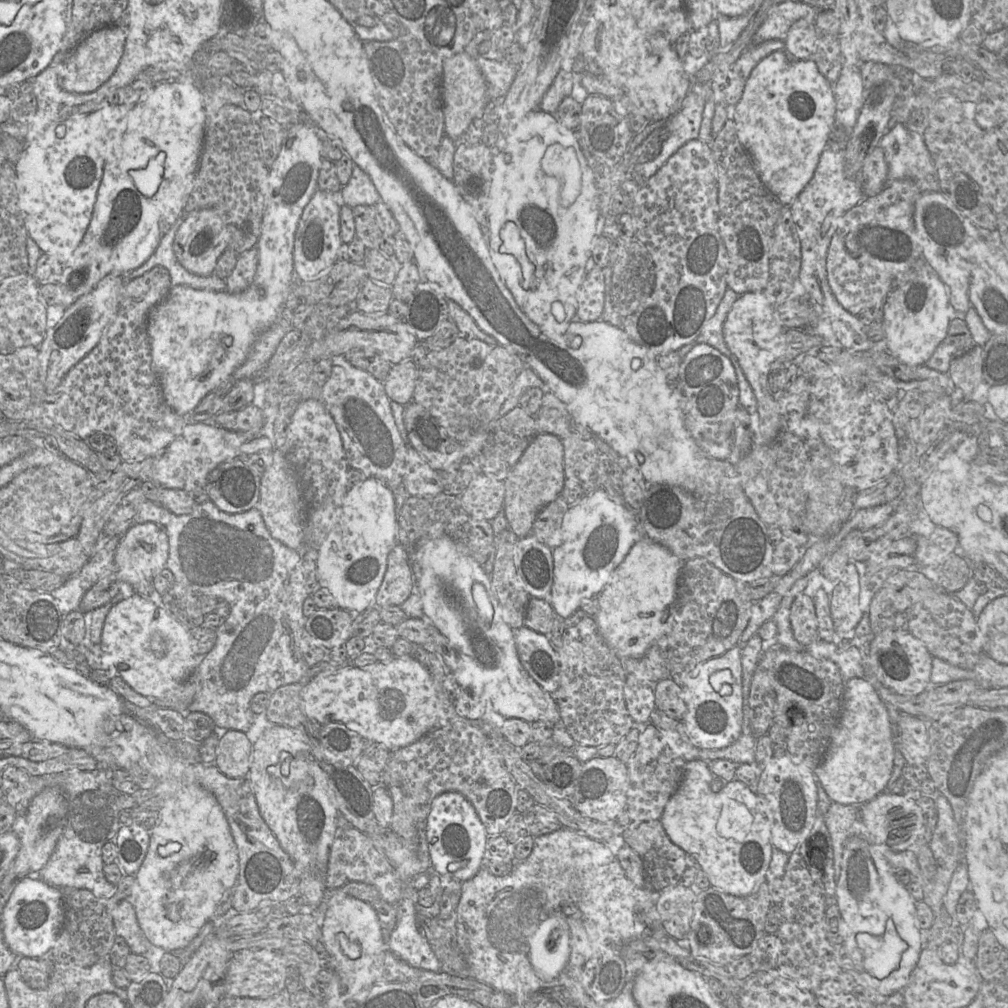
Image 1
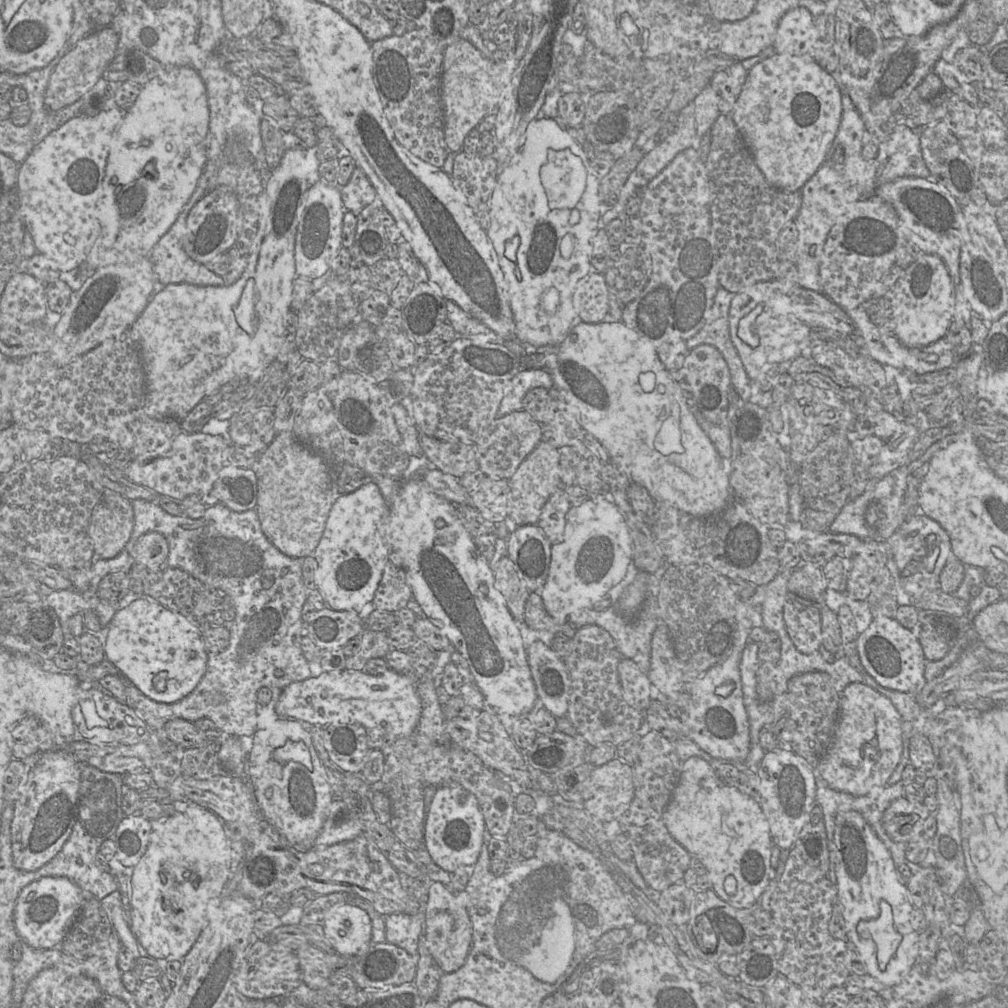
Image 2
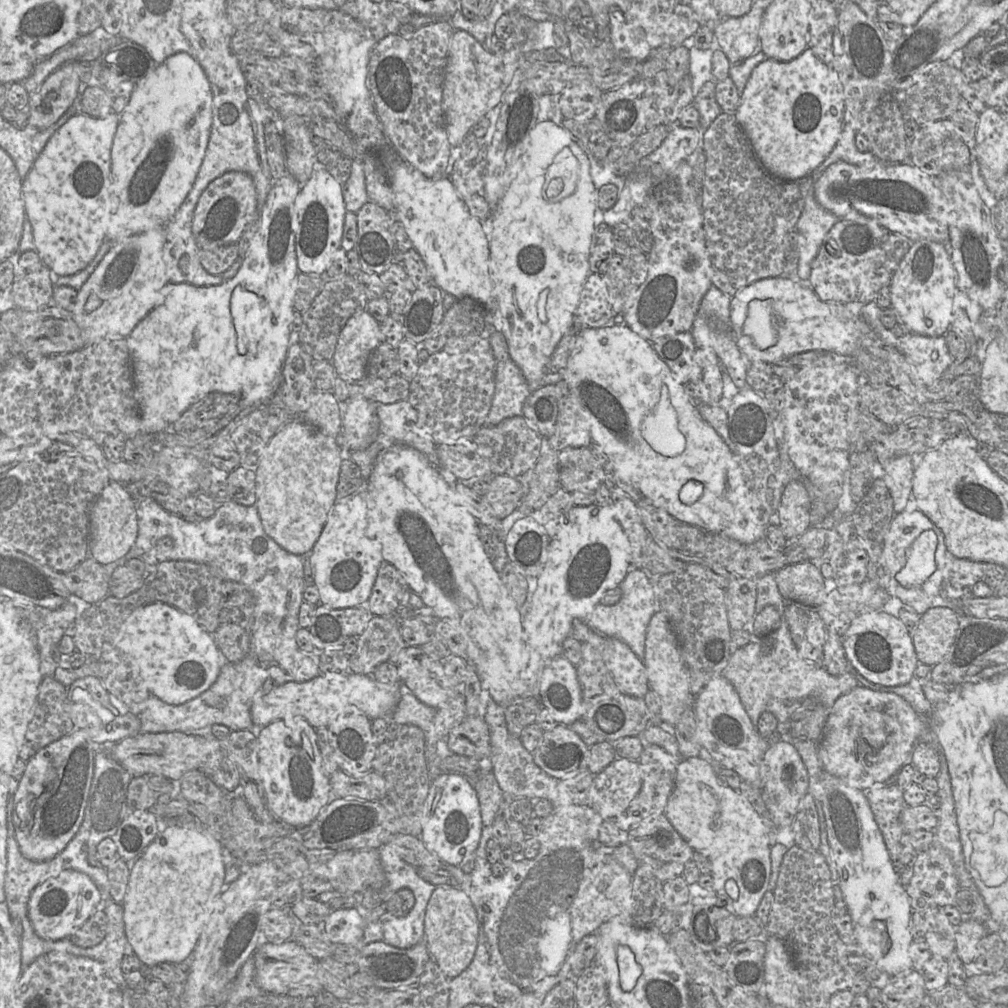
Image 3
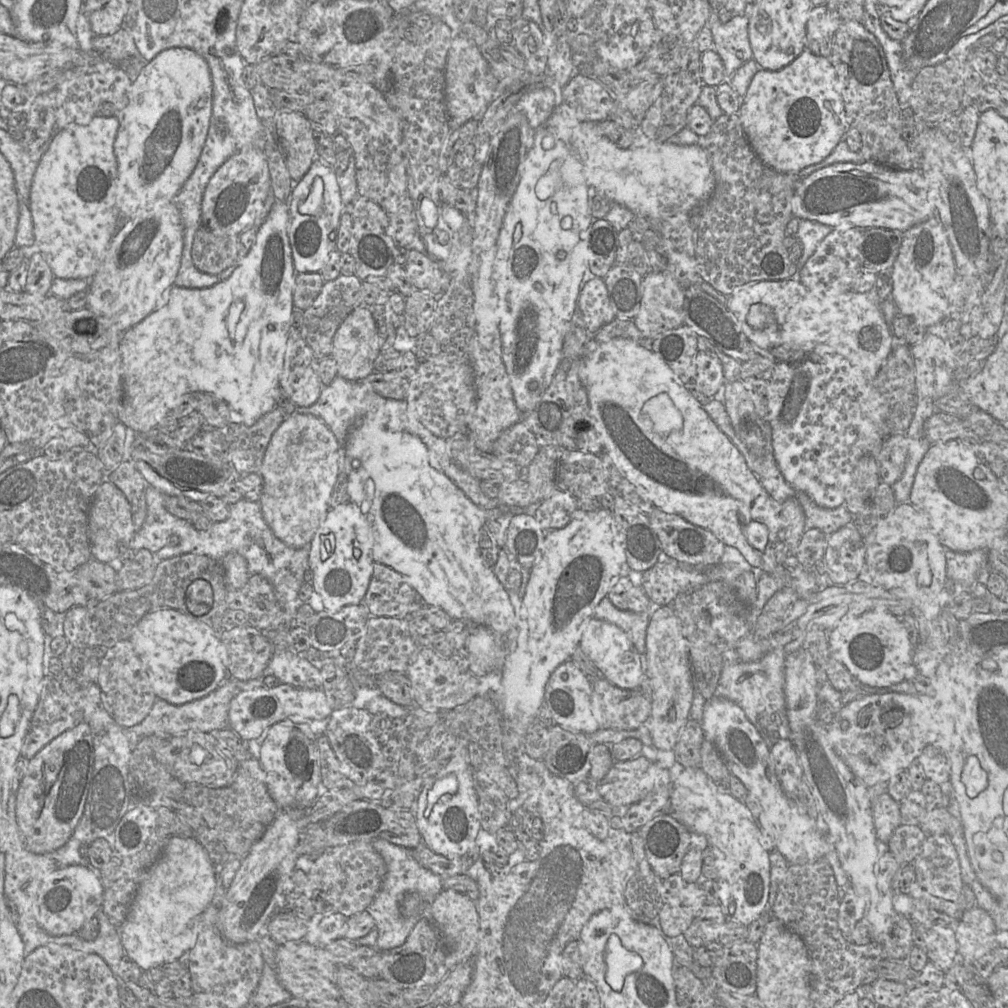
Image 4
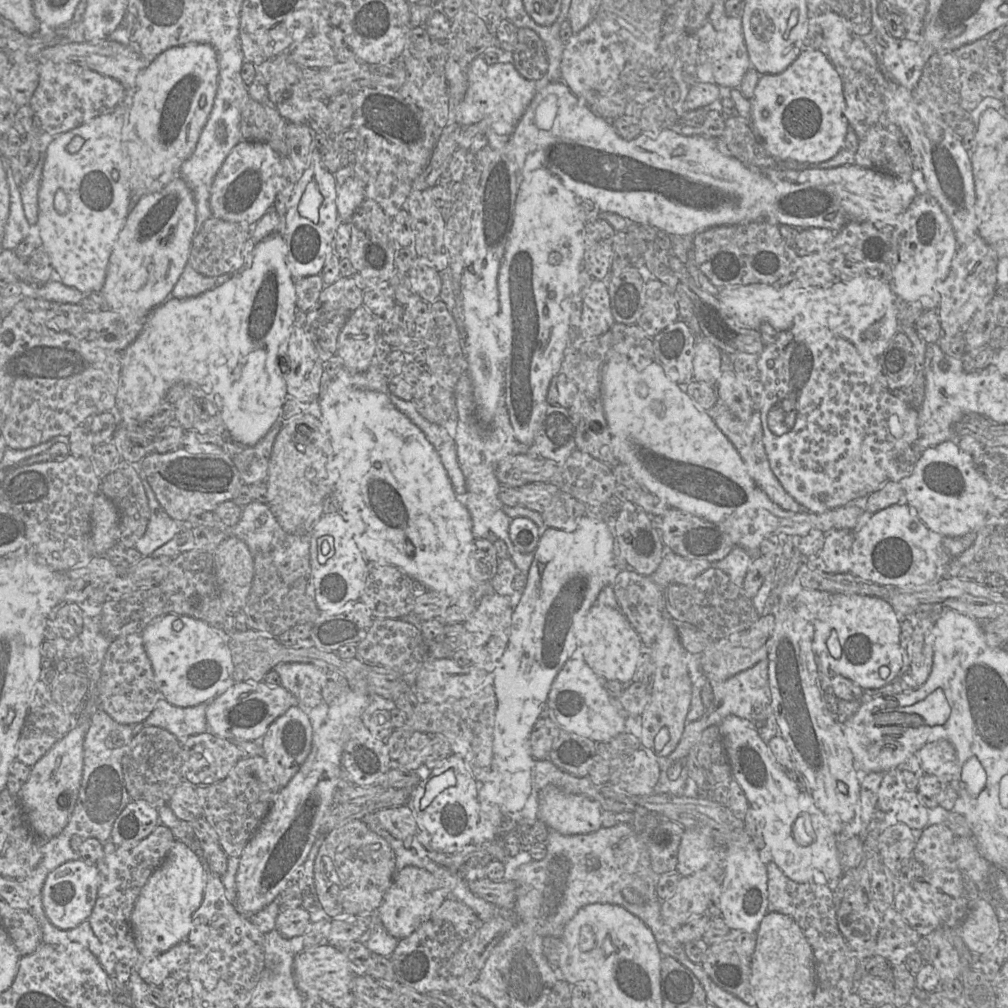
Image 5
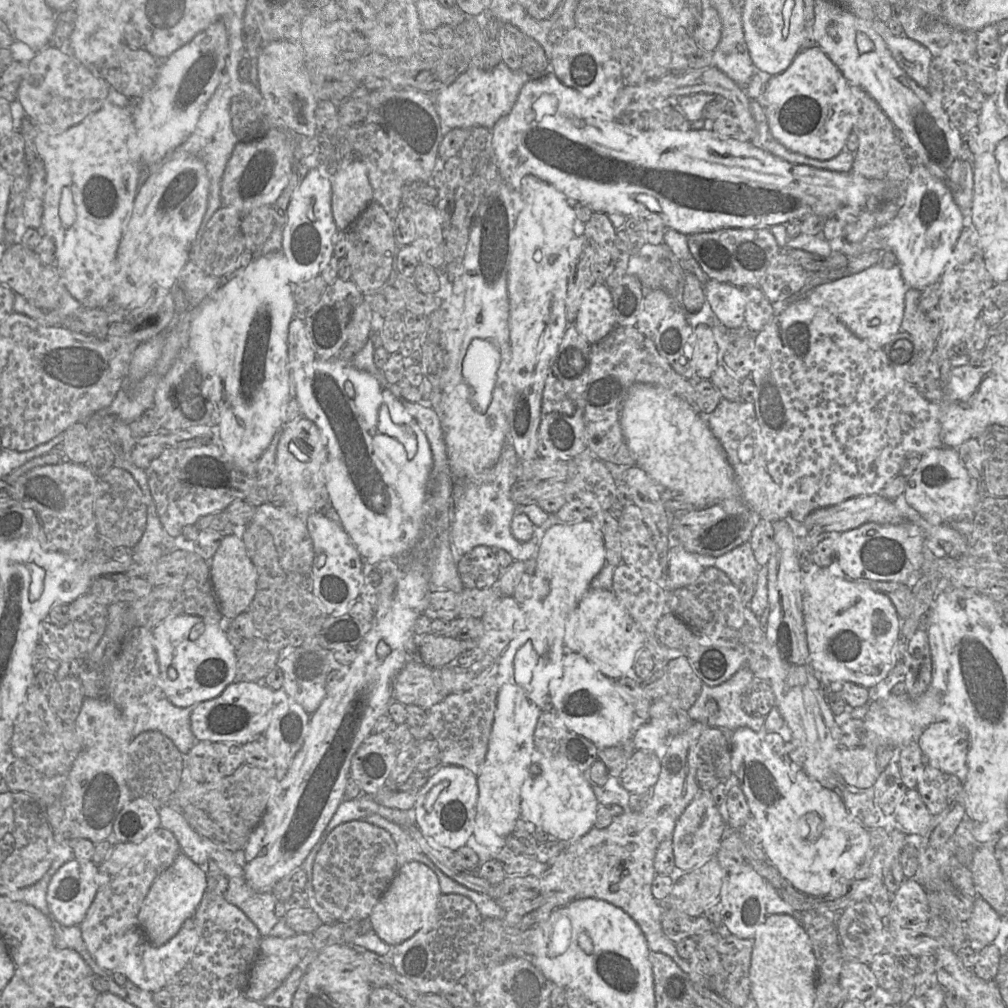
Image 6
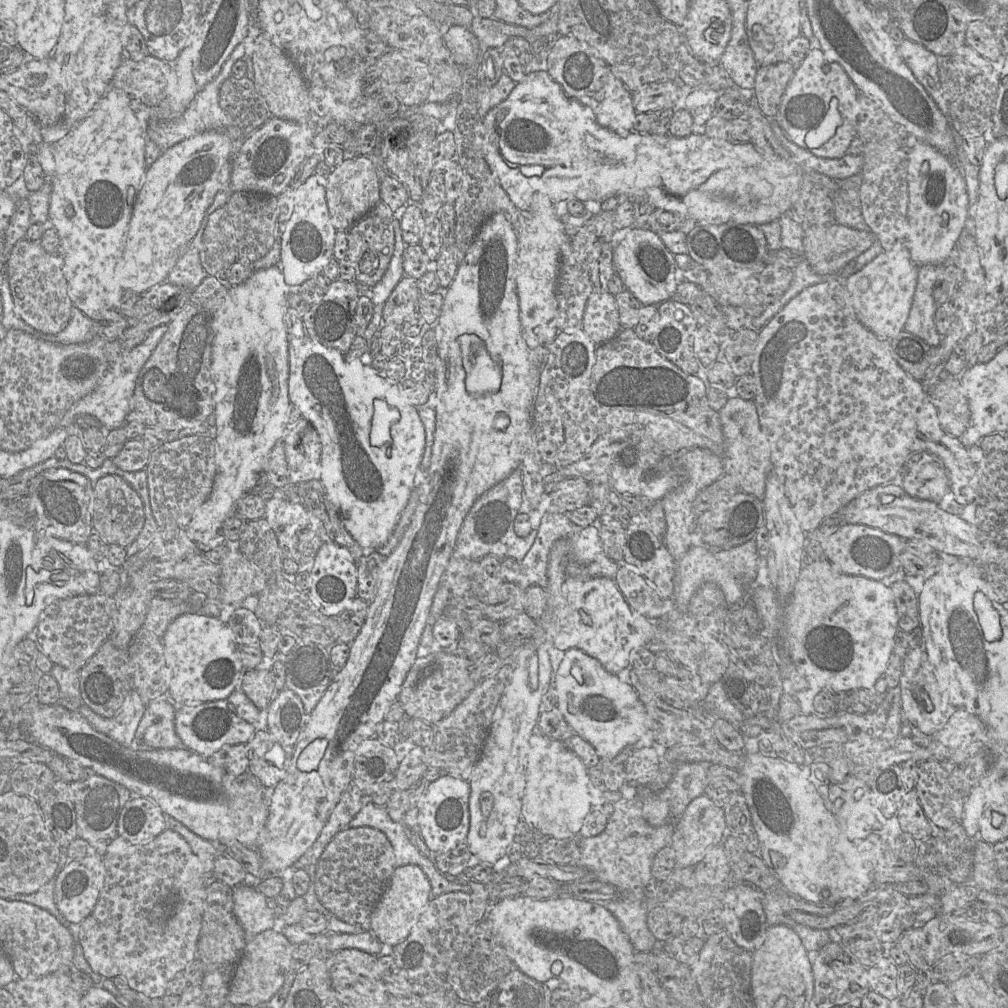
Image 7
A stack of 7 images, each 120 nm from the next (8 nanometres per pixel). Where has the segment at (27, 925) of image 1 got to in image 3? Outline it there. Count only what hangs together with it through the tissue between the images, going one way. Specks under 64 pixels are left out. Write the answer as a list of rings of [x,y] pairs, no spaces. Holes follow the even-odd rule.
[[[67,869],[33,890],[28,904],[28,915],[38,936],[49,940],[61,940],[75,933],[93,912],[102,906],[102,902],[103,897],[98,887],[88,875]]]

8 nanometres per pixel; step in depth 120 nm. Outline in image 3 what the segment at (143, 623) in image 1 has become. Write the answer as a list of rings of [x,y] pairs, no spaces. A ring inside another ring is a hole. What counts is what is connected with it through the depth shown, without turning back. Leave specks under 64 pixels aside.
[[[152,602],[134,610],[112,644],[126,661],[137,668],[151,695],[169,705],[183,704],[205,692],[226,663],[211,634],[203,630],[191,615],[164,602]]]

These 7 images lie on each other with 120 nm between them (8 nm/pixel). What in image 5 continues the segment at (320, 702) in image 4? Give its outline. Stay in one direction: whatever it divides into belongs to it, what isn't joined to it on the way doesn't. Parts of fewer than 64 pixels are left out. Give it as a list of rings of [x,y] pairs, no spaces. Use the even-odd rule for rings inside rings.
[[[264,681],[235,682],[207,704],[208,731],[225,739],[258,740],[277,718],[297,704],[295,696],[282,685],[269,685]]]

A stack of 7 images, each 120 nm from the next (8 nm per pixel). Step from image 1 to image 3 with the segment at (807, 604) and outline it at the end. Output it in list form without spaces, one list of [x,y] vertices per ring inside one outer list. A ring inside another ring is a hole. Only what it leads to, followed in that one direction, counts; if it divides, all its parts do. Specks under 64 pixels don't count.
[[[788,601],[785,620],[799,655],[806,661],[821,666],[827,627],[817,608]]]

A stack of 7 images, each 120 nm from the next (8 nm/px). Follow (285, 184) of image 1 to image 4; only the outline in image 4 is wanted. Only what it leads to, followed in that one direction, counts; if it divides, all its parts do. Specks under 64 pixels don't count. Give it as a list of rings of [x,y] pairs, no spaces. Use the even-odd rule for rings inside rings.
[[[276,201],[266,220],[257,227],[256,240],[249,252],[238,263],[236,269],[226,280],[206,288],[185,288],[173,285],[163,301],[143,320],[127,329],[120,340],[122,358],[122,397],[117,419],[123,423],[132,434],[147,432],[158,424],[182,402],[182,397],[188,393],[213,394],[224,400],[230,407],[231,422],[242,422],[250,426],[260,417],[277,406],[280,391],[280,376],[284,366],[284,356],[289,332],[293,327],[293,290],[296,271],[293,265],[292,252],[288,238],[289,205],[288,202]]]

